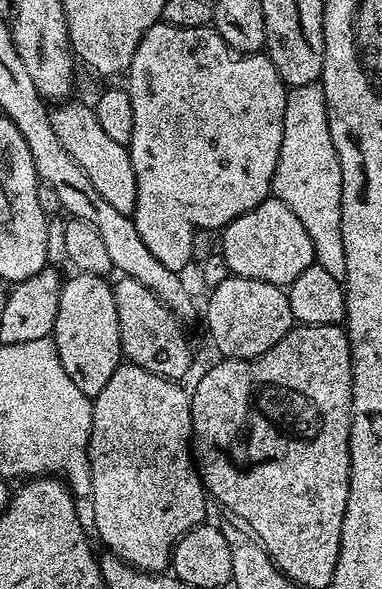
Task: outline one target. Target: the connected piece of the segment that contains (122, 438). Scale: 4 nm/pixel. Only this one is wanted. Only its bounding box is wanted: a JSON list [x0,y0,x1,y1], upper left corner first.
[88,363,207,573]

